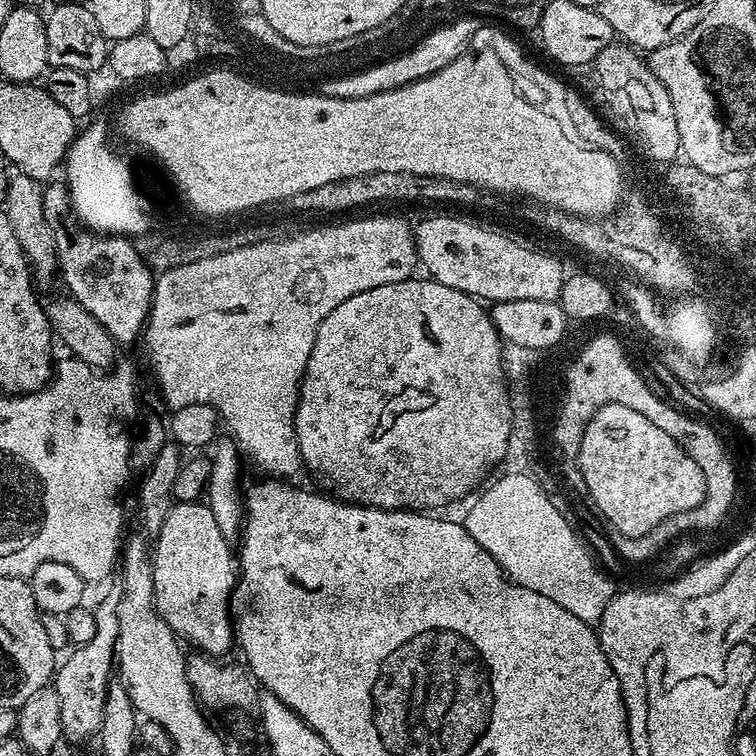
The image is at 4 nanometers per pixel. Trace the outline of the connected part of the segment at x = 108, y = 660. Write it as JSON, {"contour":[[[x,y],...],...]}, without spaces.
{"contour":[[[114,583],[93,607],[92,613],[95,620],[95,631],[91,639],[77,645],[74,651],[66,660],[59,665],[54,676],[52,686],[55,688],[59,698],[59,714],[61,735],[68,741],[80,742],[99,731],[102,720],[102,710],[105,706],[105,696],[108,693],[110,674],[114,672],[115,648],[118,638],[118,604],[121,601],[121,583]]]}

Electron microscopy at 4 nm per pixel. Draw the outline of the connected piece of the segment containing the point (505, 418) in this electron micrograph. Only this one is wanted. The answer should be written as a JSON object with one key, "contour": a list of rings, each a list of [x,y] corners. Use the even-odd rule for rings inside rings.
{"contour":[[[416,279],[374,286],[362,294],[346,298],[346,302],[330,310],[322,326],[318,326],[318,338],[314,338],[314,350],[304,371],[304,381],[300,383],[300,400],[296,403],[296,437],[303,467],[309,468],[320,479],[321,489],[327,490],[335,499],[343,500],[346,504],[362,504],[365,508],[395,512],[427,513],[429,510],[444,510],[440,508],[462,499],[463,496],[471,497],[489,479],[488,471],[501,463],[513,439],[510,388],[501,364],[502,341],[485,305],[467,296],[462,290],[442,286],[434,279]]]}

